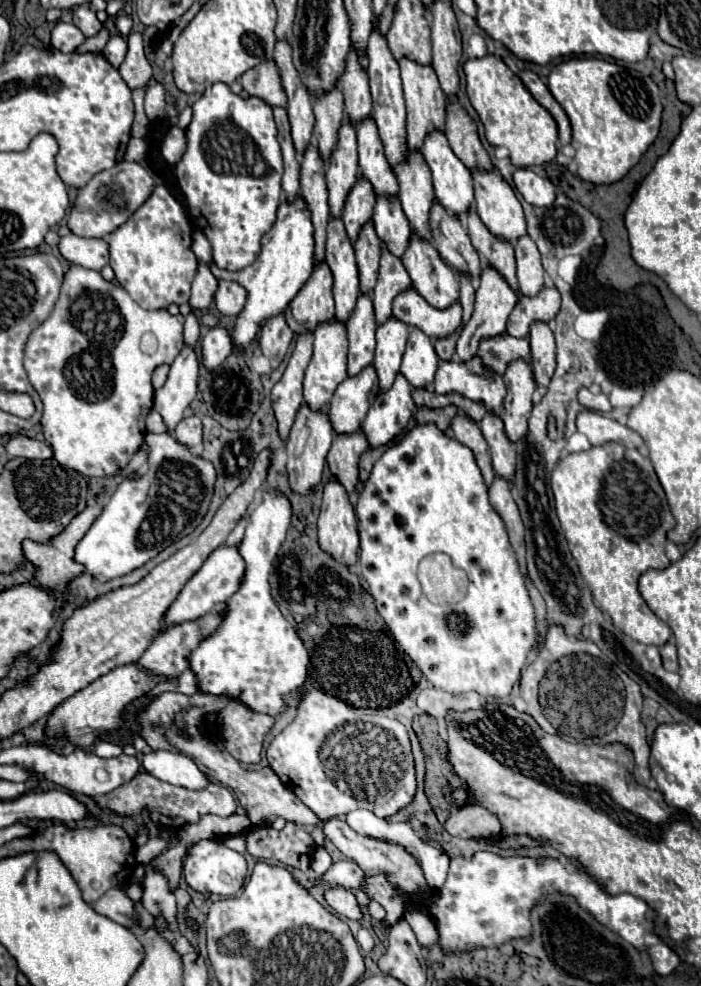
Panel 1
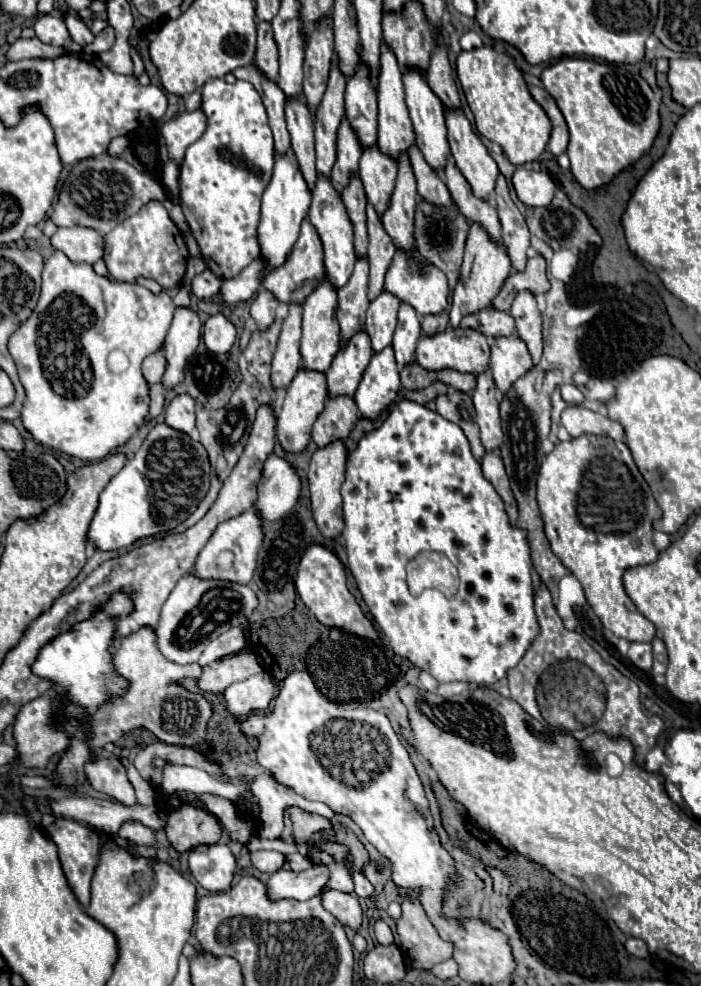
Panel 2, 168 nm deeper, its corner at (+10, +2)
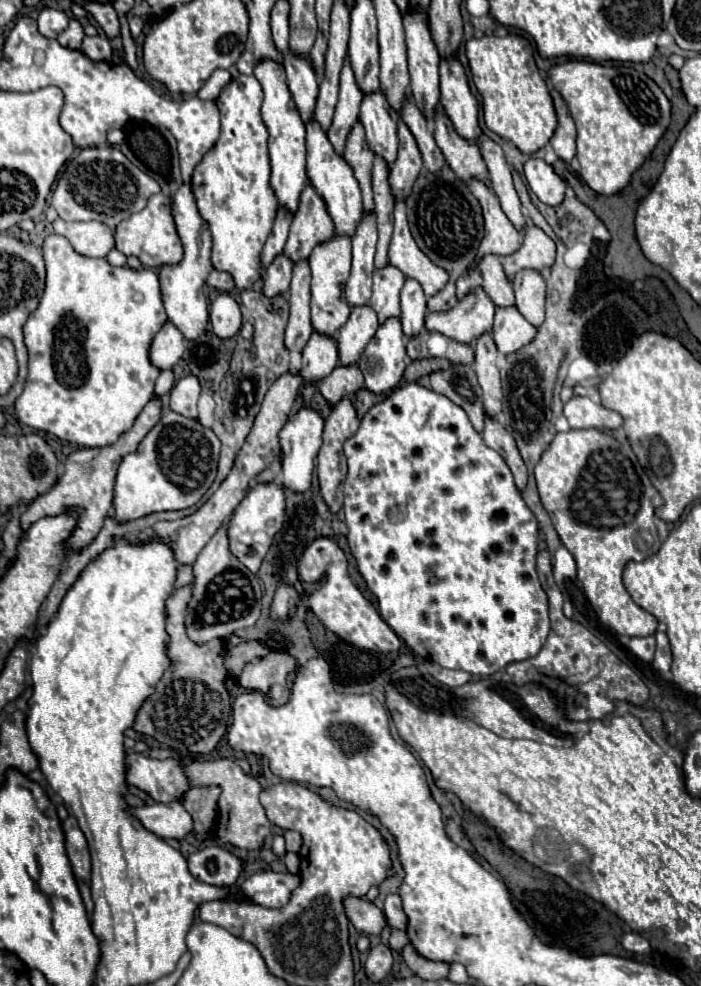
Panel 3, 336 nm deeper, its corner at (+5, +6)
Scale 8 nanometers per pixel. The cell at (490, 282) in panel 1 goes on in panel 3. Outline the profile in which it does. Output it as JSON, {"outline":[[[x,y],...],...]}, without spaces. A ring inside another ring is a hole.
{"outline":[[[472,180],[470,192],[478,198],[484,214],[484,238],[478,248],[478,256],[468,266],[468,270],[474,270],[478,266],[478,260],[482,260],[482,256],[494,254],[502,258],[502,256],[510,256],[510,252],[516,252],[518,244],[522,244],[522,236],[502,212],[498,198],[492,190],[488,190],[482,182]]]}

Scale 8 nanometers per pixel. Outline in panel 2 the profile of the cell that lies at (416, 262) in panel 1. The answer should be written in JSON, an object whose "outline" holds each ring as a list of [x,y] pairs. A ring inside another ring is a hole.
{"outline":[[[399,152],[397,156],[397,180],[389,200],[387,210],[383,212],[381,220],[397,248],[413,248],[413,208],[417,204],[417,190],[415,190],[415,176],[409,164],[409,156]]]}

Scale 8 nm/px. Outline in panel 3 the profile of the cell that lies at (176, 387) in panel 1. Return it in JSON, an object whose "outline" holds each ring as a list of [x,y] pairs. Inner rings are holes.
{"outline":[[[182,184],[180,190],[172,196],[172,216],[176,222],[178,236],[184,246],[184,260],[176,266],[162,266],[160,268],[160,288],[162,288],[162,300],[168,314],[168,320],[182,332],[186,340],[198,340],[208,324],[208,300],[204,296],[204,280],[208,272],[212,270],[210,264],[210,232],[206,222],[200,218],[196,200],[192,194],[192,188],[188,184]]]}

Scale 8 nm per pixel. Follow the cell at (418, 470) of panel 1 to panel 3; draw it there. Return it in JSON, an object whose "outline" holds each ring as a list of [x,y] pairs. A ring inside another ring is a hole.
{"outline":[[[408,382],[396,388],[384,402],[372,406],[366,412],[358,432],[346,442],[344,452],[348,458],[348,476],[344,482],[344,514],[350,538],[350,552],[356,558],[358,570],[366,580],[368,588],[378,598],[380,616],[398,634],[398,638],[418,656],[432,660],[442,668],[464,670],[474,676],[492,676],[512,662],[536,656],[546,644],[546,636],[550,632],[548,600],[536,574],[538,522],[524,504],[520,492],[516,490],[510,468],[500,458],[500,454],[496,454],[484,444],[482,436],[472,428],[466,412],[460,406],[452,404],[446,396],[436,394],[416,382]],[[428,568],[434,568],[436,576],[440,578],[438,584],[428,582]]]}

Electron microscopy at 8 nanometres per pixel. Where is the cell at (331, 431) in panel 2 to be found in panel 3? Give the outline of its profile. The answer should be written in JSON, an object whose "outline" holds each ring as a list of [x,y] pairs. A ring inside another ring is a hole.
{"outline":[[[338,366],[328,378],[322,380],[320,392],[330,408],[334,408],[344,398],[354,398],[354,394],[364,388],[364,378],[358,366]]]}

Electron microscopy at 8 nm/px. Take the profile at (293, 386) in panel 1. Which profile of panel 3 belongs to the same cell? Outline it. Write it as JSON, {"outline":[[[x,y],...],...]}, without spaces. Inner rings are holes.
{"outline":[[[300,262],[294,268],[290,284],[290,320],[284,338],[286,348],[302,352],[306,340],[310,340],[310,332],[314,332],[310,324],[310,268],[308,262]]]}

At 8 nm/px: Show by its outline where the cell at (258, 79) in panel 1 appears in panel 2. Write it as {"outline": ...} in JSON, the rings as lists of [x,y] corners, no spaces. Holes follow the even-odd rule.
{"outline":[[[257,22],[257,54],[255,54],[255,64],[269,76],[269,80],[277,80],[279,72],[279,52],[277,44],[273,38],[273,28],[271,22]]]}

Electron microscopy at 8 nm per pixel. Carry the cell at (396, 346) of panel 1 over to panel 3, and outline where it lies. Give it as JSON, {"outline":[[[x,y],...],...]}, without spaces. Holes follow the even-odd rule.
{"outline":[[[390,264],[374,272],[374,288],[372,288],[372,298],[368,304],[376,310],[380,324],[384,324],[388,318],[400,316],[398,296],[404,282],[406,282],[404,274]]]}

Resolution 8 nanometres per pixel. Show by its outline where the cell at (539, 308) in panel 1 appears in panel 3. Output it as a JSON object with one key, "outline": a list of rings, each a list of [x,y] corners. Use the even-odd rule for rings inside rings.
{"outline":[[[528,224],[520,250],[502,258],[502,266],[508,280],[512,282],[514,274],[520,270],[534,268],[536,272],[542,272],[544,268],[552,268],[554,256],[556,256],[556,244],[540,228]]]}

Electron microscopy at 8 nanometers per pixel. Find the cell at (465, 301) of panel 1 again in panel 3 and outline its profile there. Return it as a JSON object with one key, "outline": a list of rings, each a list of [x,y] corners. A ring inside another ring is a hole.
{"outline":[[[444,166],[440,174],[430,174],[426,170],[420,172],[410,196],[406,198],[406,210],[408,210],[408,222],[410,222],[410,232],[420,246],[420,250],[430,256],[430,260],[438,266],[442,266],[448,274],[450,280],[446,288],[428,298],[428,312],[446,312],[446,308],[454,308],[456,304],[456,280],[462,276],[466,266],[472,262],[480,236],[484,236],[484,222],[482,222],[482,210],[478,200],[472,196],[470,188],[466,182],[458,180],[454,172]],[[428,236],[438,236],[430,246],[428,246]]]}

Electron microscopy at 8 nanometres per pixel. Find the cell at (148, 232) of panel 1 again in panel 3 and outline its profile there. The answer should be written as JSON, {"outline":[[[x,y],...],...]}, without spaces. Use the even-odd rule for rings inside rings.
{"outline":[[[154,194],[142,212],[136,212],[134,216],[122,220],[114,230],[114,238],[116,238],[116,250],[120,250],[124,256],[136,256],[146,268],[180,264],[184,258],[184,248],[172,218],[170,196],[166,194]]]}

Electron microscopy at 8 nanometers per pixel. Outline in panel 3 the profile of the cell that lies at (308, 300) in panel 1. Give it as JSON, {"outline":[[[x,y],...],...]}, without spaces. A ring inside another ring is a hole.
{"outline":[[[308,182],[300,198],[298,212],[290,224],[290,234],[288,234],[284,252],[286,256],[290,256],[292,264],[298,264],[302,260],[308,260],[310,252],[318,244],[332,240],[332,236],[334,236],[332,218],[324,202],[320,200],[320,196],[314,192],[314,188]]]}

